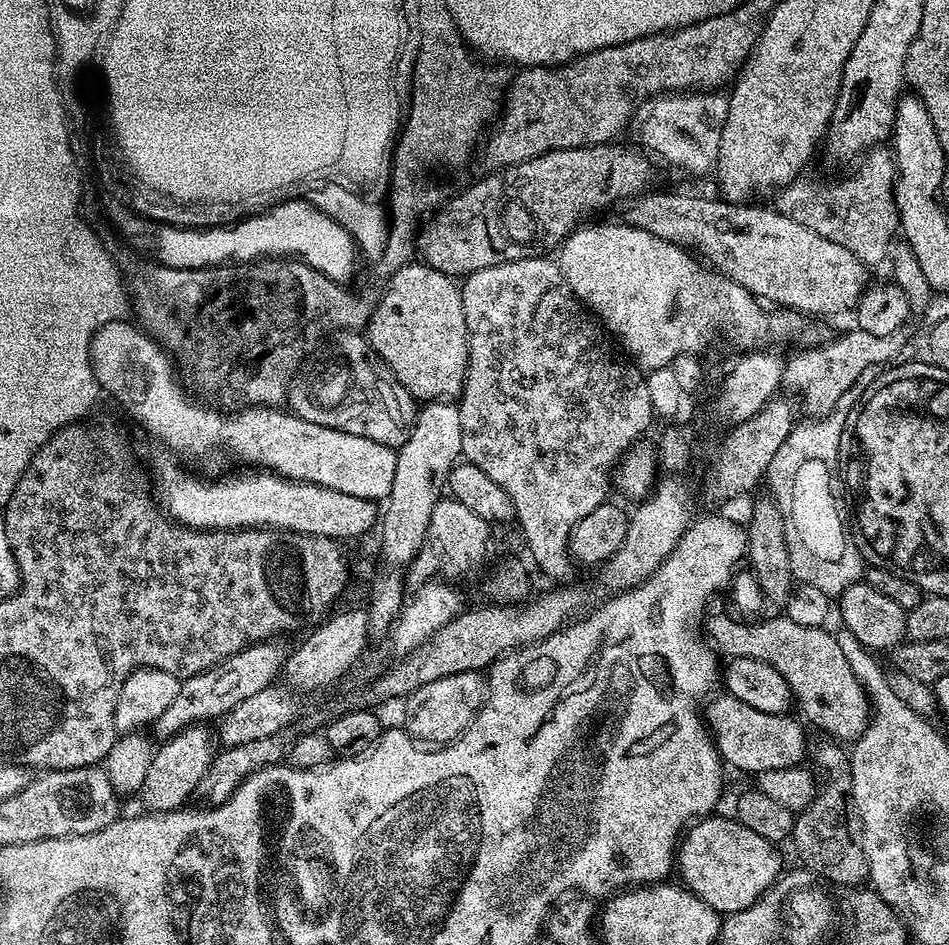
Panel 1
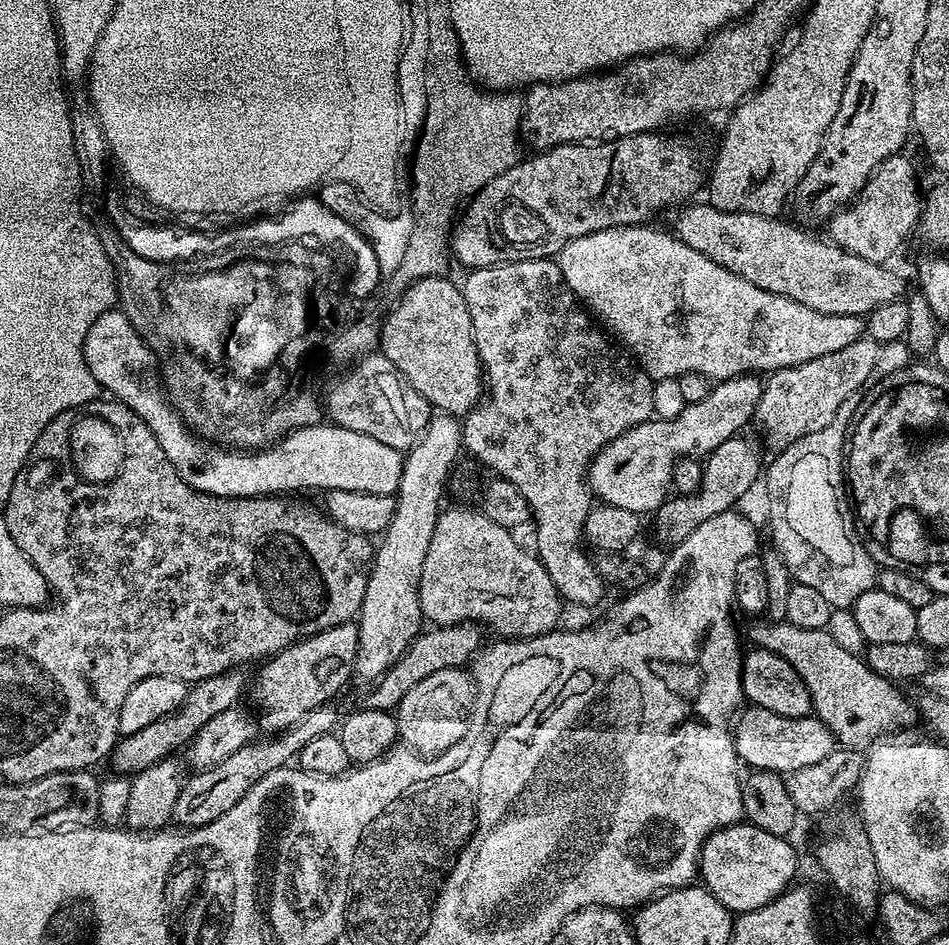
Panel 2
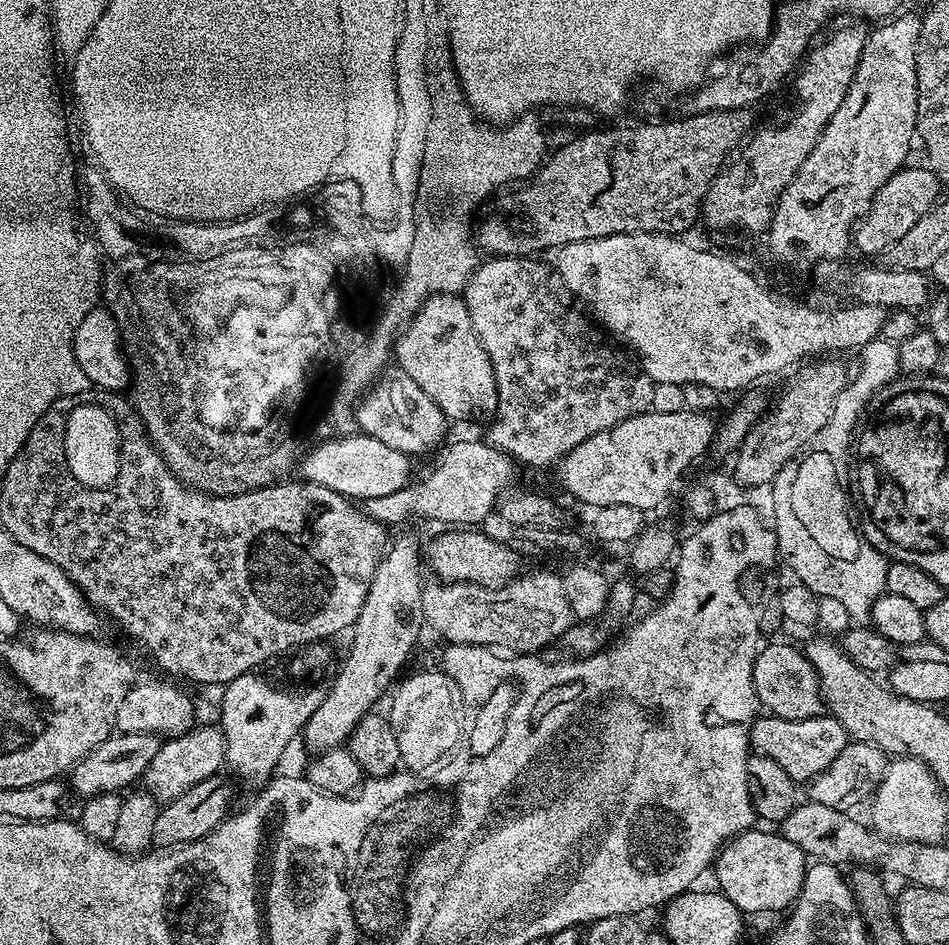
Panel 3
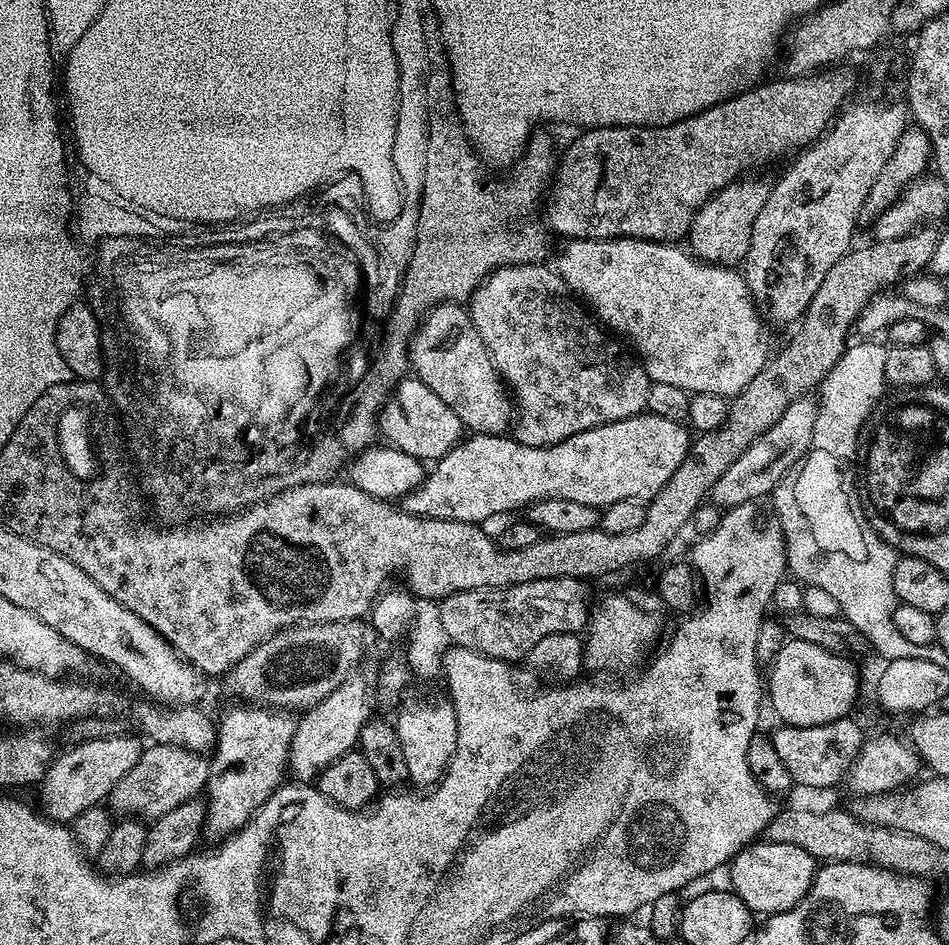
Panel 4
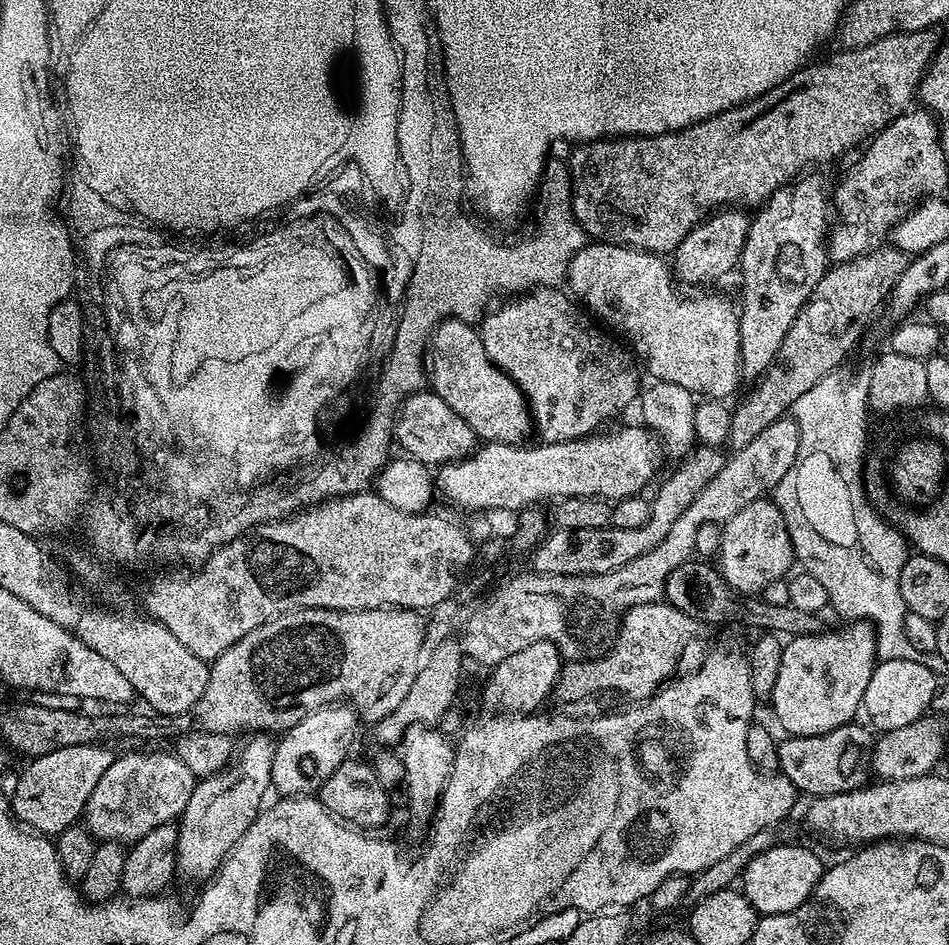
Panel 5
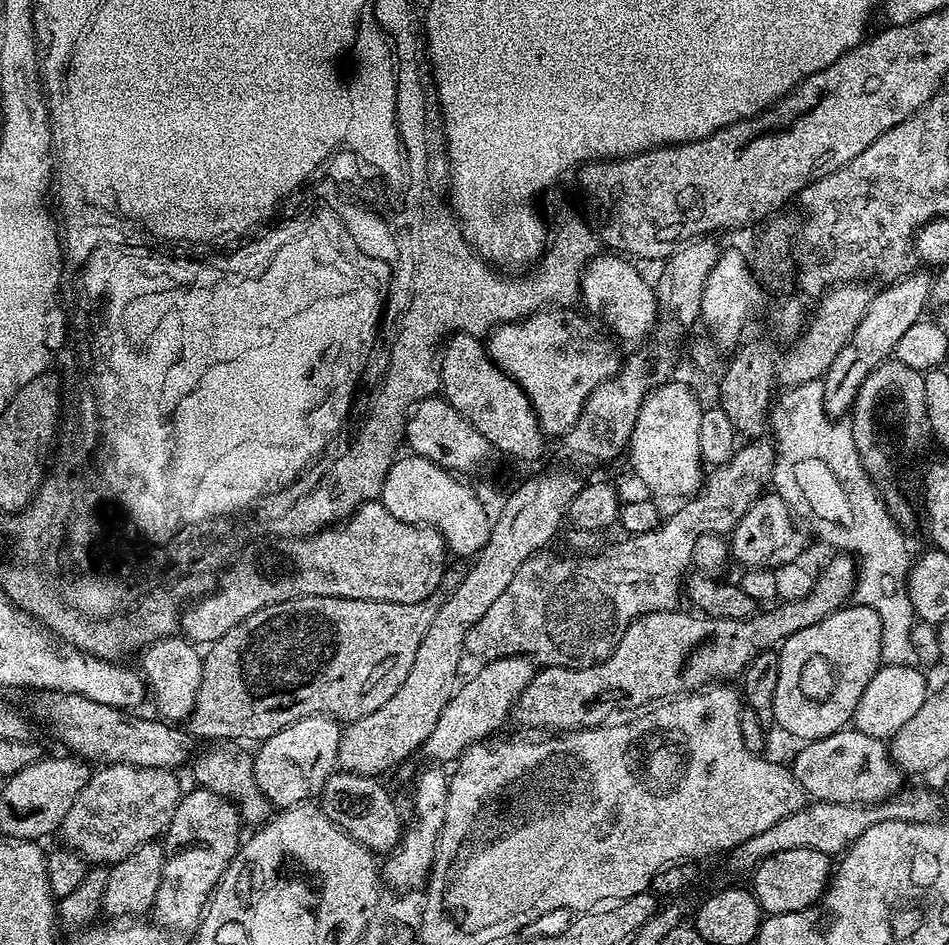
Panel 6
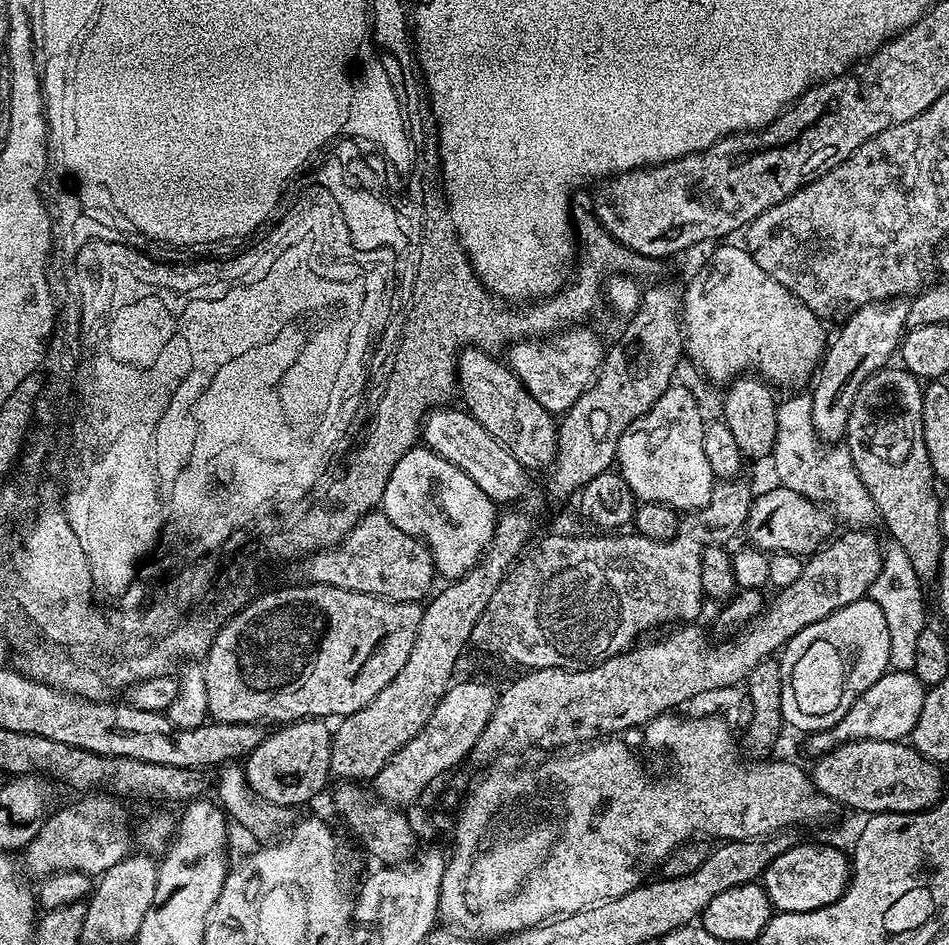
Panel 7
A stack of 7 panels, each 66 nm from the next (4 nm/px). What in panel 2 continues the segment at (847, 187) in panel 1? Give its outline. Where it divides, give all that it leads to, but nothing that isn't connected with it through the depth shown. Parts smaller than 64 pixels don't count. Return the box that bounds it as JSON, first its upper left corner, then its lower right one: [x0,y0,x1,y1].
[827,154,922,264]

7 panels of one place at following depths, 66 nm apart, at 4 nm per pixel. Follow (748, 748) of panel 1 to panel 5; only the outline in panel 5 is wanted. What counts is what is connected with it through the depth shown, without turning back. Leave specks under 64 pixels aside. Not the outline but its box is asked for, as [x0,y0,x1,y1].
[778,722,870,798]

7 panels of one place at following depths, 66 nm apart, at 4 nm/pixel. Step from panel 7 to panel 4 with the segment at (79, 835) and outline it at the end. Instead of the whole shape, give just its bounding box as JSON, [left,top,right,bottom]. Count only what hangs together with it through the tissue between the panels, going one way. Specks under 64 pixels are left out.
[107,744,210,822]

